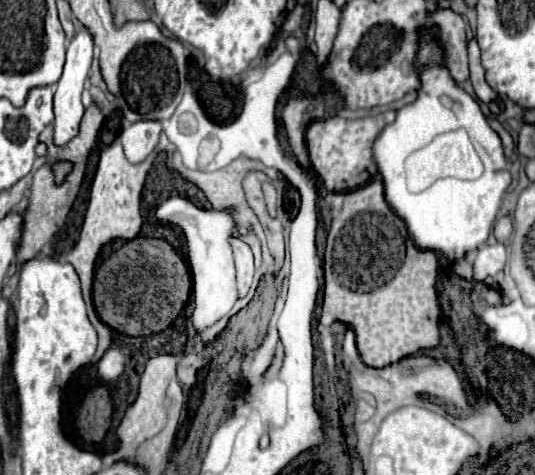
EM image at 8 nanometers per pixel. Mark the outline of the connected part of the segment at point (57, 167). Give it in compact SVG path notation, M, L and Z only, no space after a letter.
M54 161L52 163L52 173L54 173L56 185L62 185L64 179L72 173L72 163L70 161Z

